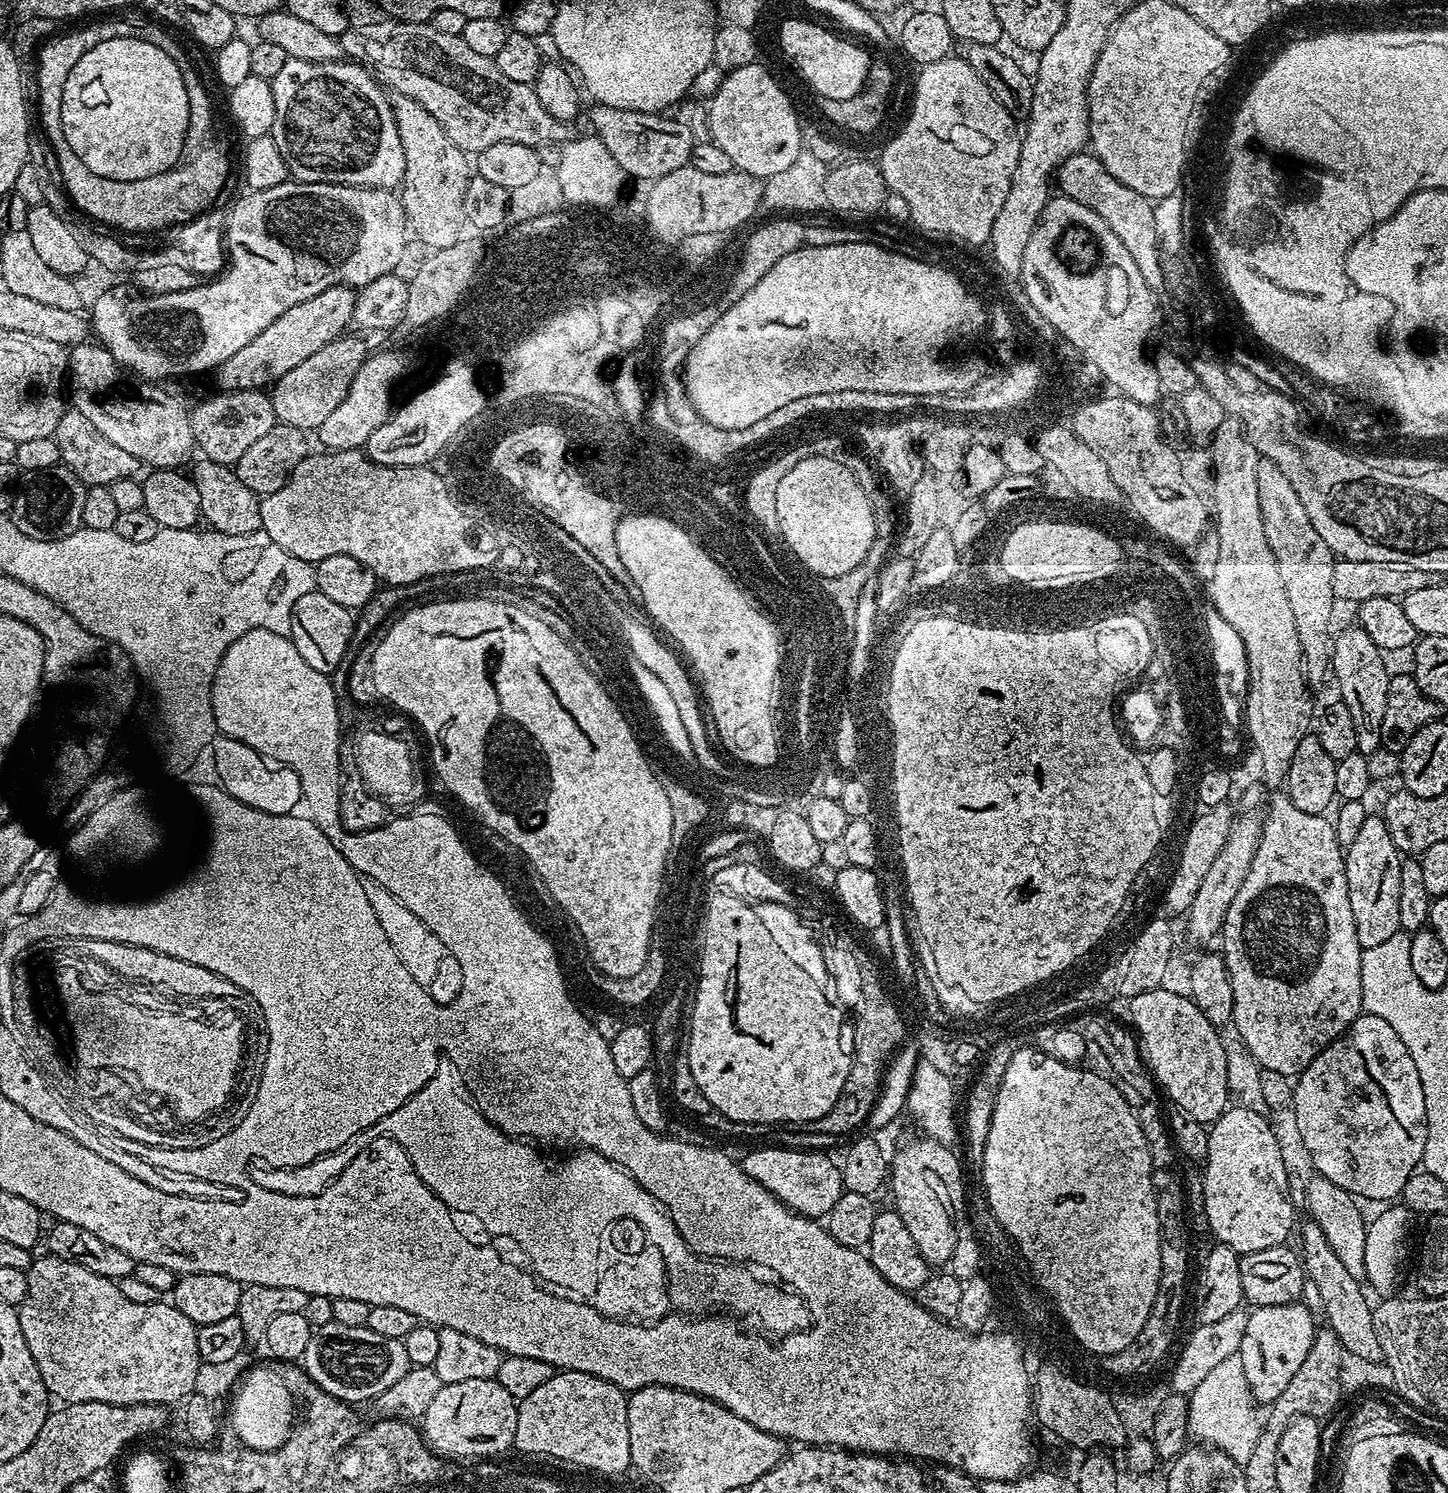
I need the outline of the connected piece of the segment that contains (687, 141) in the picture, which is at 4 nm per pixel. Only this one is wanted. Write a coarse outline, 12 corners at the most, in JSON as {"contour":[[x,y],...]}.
{"contour":[[593,103],[591,131],[628,178],[651,182],[692,159],[667,115]]}

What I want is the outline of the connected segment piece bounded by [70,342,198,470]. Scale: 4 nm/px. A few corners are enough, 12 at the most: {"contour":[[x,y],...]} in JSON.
{"contour":[[100,342],[70,352],[70,404],[152,470],[197,455],[189,405]]}

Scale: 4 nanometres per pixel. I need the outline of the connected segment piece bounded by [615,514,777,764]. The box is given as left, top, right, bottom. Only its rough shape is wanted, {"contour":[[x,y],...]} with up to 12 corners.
{"contour":[[621,516],[615,555],[716,729],[776,754],[776,632],[670,524]]}

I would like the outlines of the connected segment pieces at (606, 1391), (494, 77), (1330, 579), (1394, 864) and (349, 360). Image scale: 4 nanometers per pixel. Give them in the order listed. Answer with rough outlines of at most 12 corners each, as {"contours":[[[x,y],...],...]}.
{"contours":[[[557,1371],[522,1406],[520,1448],[593,1470],[628,1464],[610,1382]],[[349,27],[345,57],[388,72],[475,154],[569,139],[463,35]],[[1262,458],[1262,526],[1301,645],[1332,624],[1337,561],[1294,486]],[[1369,814],[1344,854],[1361,949],[1401,931],[1402,853]],[[348,334],[270,388],[277,421],[320,429],[369,355]]]}

